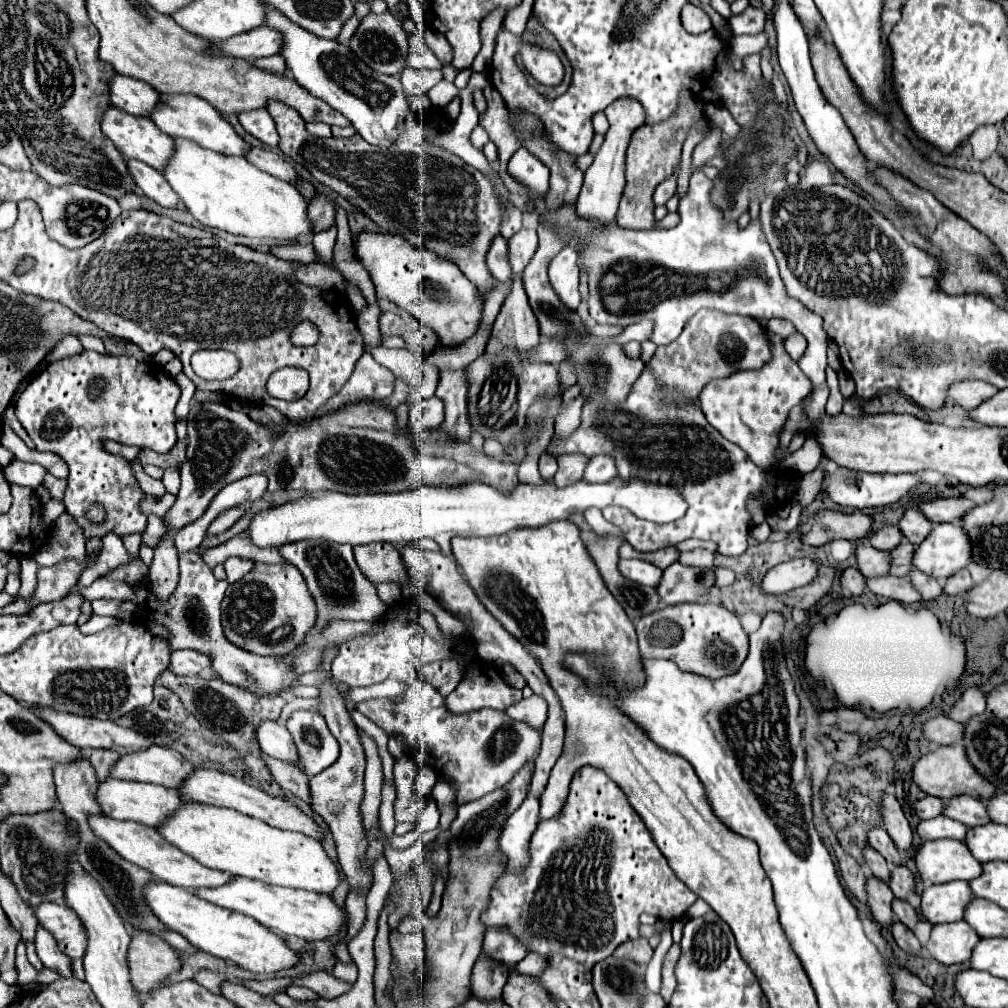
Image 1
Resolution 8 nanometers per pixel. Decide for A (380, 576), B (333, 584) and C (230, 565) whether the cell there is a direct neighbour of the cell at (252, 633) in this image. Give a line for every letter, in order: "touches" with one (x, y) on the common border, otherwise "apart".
A: apart
B: touches (308, 591)
C: touches (243, 575)

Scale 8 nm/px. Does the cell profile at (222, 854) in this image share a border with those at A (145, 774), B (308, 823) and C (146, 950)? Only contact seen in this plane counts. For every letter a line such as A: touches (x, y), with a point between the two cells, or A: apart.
A: apart
B: touches (260, 819)
C: apart

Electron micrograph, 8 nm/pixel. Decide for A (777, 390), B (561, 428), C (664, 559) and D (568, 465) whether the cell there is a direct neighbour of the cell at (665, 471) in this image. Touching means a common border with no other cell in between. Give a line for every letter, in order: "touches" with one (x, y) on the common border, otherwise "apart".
A: touches (733, 443)
B: touches (575, 429)
C: touches (661, 549)
D: touches (574, 452)

